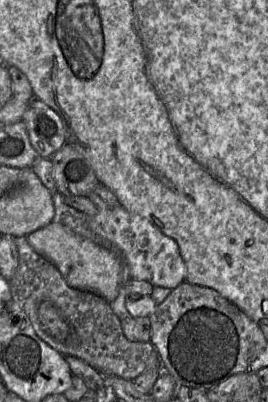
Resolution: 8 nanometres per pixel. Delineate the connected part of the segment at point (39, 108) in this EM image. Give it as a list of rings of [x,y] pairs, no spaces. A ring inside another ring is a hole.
[[[39,99],[29,102],[22,120],[38,156],[51,158],[67,143],[67,131],[61,118]]]

